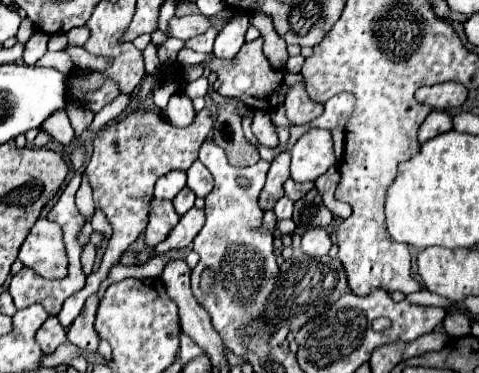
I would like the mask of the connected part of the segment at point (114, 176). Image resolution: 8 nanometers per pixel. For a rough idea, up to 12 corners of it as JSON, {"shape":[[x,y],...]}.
{"shape":[[140,106],[96,134],[84,170],[114,234],[100,270],[64,302],[70,328],[144,232],[156,180],[186,172],[212,130]]}

